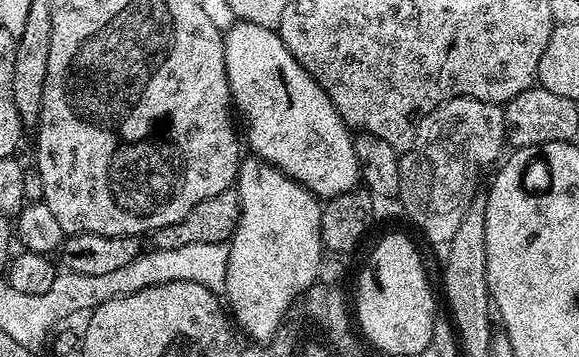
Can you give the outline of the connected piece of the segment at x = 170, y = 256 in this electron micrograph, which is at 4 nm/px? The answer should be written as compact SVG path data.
M191 243L190 246L175 247L174 249L154 249L142 252L141 256L131 259L124 267L111 271L107 278L109 297L135 295L135 291L143 291L147 287L166 285L172 281L199 283L212 293L221 295L225 292L227 283L227 259L229 258L228 244L221 243Z

